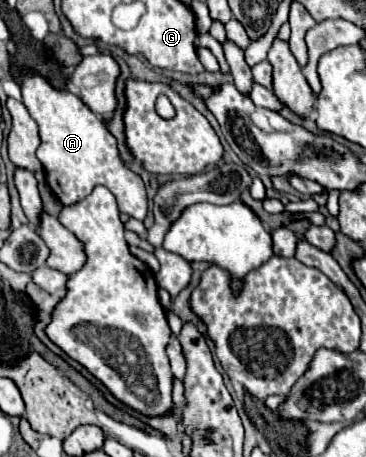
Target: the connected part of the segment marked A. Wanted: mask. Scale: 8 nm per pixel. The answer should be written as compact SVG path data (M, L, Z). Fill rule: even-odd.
M31 70L23 72L23 104L29 114L39 124L41 146L37 150L37 158L45 168L45 178L53 194L65 206L75 206L85 196L89 196L95 184L103 184L117 198L119 210L129 214L131 218L145 220L147 216L147 192L141 176L125 166L119 156L117 140L107 130L103 118L93 114L89 106L81 102L75 94L67 90L55 90L43 76L33 74Z

